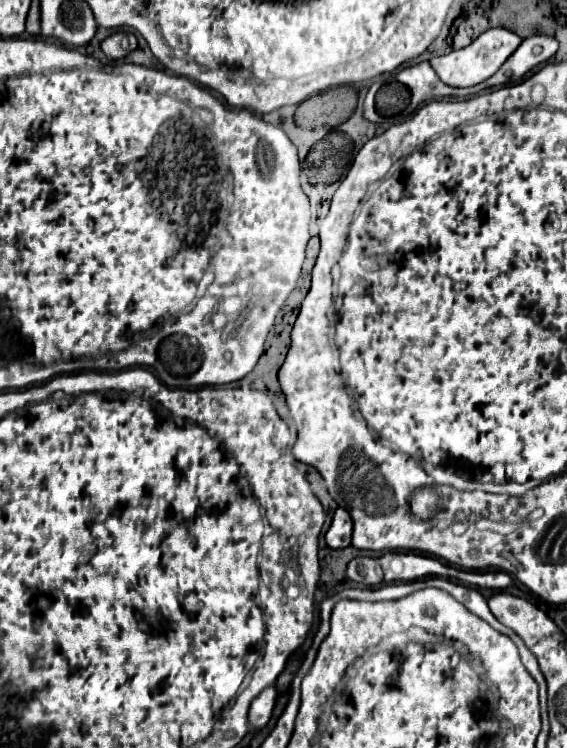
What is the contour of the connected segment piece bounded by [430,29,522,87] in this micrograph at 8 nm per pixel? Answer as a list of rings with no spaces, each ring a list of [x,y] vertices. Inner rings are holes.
[[[488,29],[476,41],[472,41],[468,47],[450,51],[448,55],[442,55],[442,57],[432,57],[430,65],[446,85],[472,87],[472,85],[478,85],[478,83],[486,81],[488,77],[492,77],[500,69],[500,65],[518,49],[520,43],[522,43],[522,39],[508,29]]]

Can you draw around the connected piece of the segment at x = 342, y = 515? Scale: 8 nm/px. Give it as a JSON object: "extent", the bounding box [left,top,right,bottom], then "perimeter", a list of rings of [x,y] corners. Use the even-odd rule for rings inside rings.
{"extent":[326,509,352,549],"perimeter":[[[336,509],[330,529],[326,531],[326,543],[332,549],[342,549],[350,545],[352,537],[352,519],[346,509]]]}

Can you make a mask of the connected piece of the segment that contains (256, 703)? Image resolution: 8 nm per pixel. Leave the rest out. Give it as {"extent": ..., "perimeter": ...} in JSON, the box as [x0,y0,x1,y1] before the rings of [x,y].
{"extent":[248,685,276,731],"perimeter":[[[274,685],[266,687],[266,689],[252,701],[250,719],[248,719],[252,731],[262,729],[262,727],[270,721],[270,715],[272,715],[272,709],[274,709],[274,701],[276,701],[276,689],[274,689]]]}

